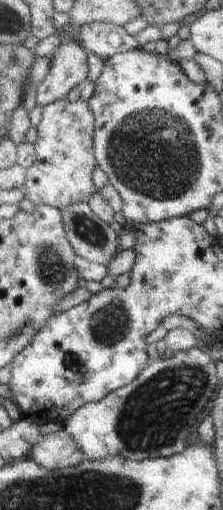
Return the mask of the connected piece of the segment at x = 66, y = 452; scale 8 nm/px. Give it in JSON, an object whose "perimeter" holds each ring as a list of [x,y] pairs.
{"perimeter":[[[64,427],[57,432],[41,435],[39,442],[33,446],[29,458],[31,457],[47,470],[61,470],[77,466],[84,461],[81,448]]]}

